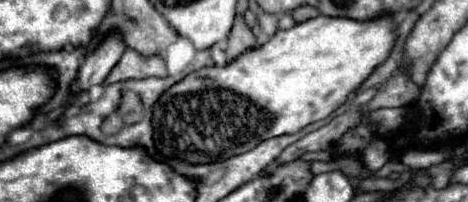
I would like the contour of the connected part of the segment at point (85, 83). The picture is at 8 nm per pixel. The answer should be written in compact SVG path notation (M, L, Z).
M112 35L108 39L104 39L96 51L92 51L84 65L80 67L74 83L70 85L70 93L76 95L80 91L88 91L92 85L100 85L110 71L114 69L114 65L120 61L122 53L124 53L124 43L118 35Z

